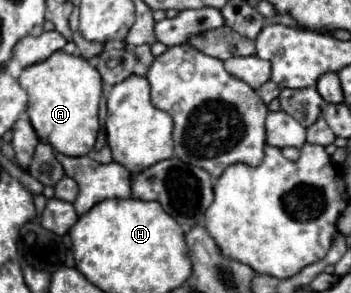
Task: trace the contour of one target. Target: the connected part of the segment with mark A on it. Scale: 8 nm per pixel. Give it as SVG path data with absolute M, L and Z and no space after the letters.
M56 51L46 61L26 67L18 81L28 91L26 113L42 141L70 157L88 155L94 149L100 131L98 107L102 97L102 77L84 57Z

